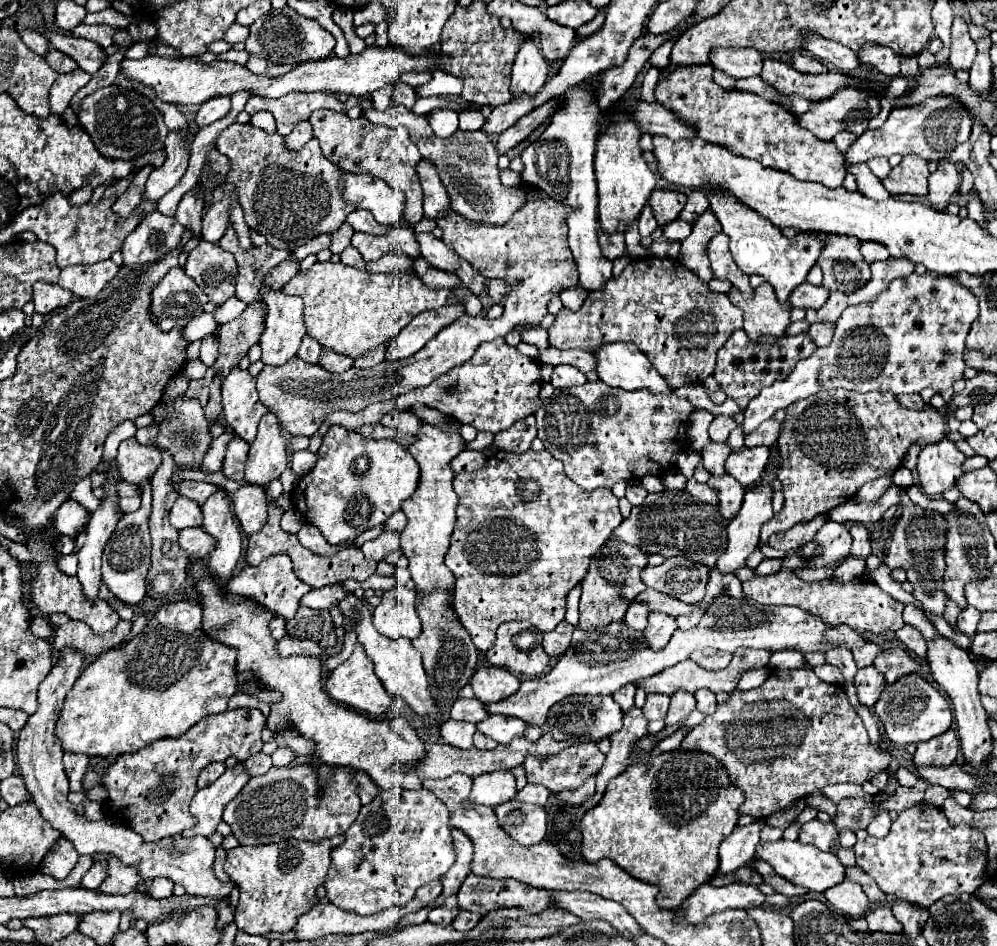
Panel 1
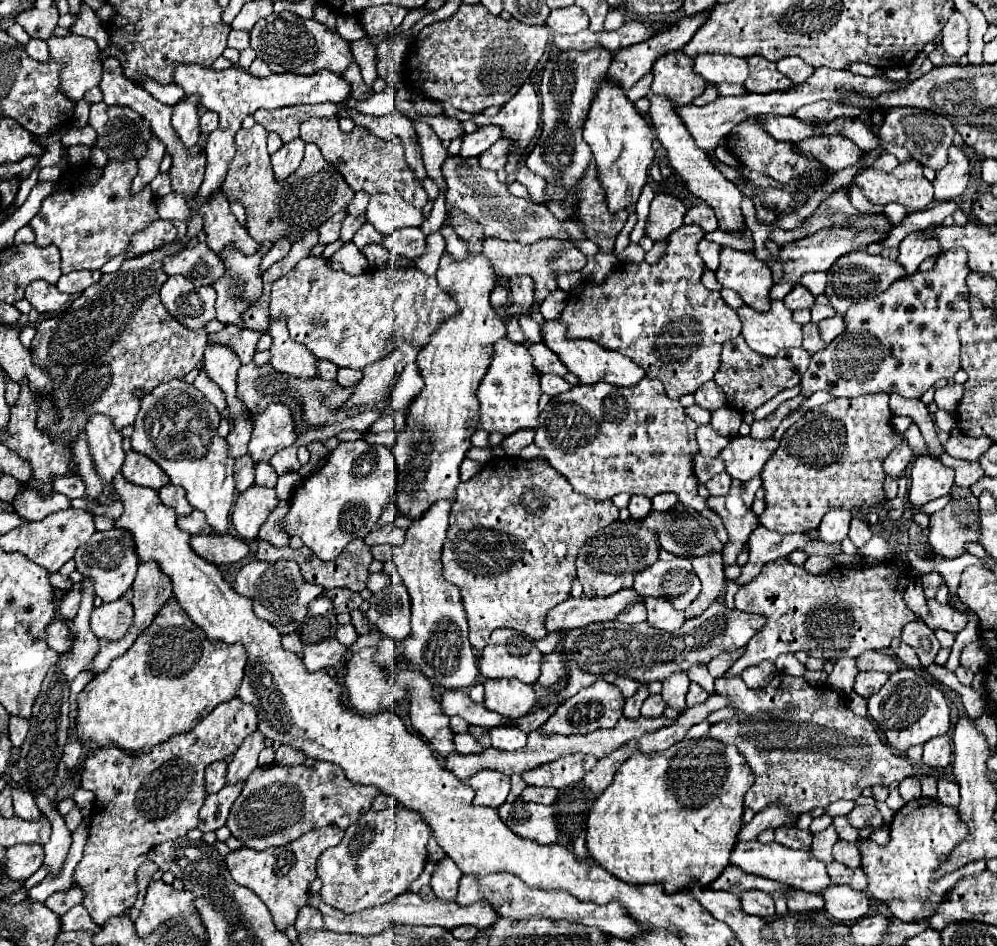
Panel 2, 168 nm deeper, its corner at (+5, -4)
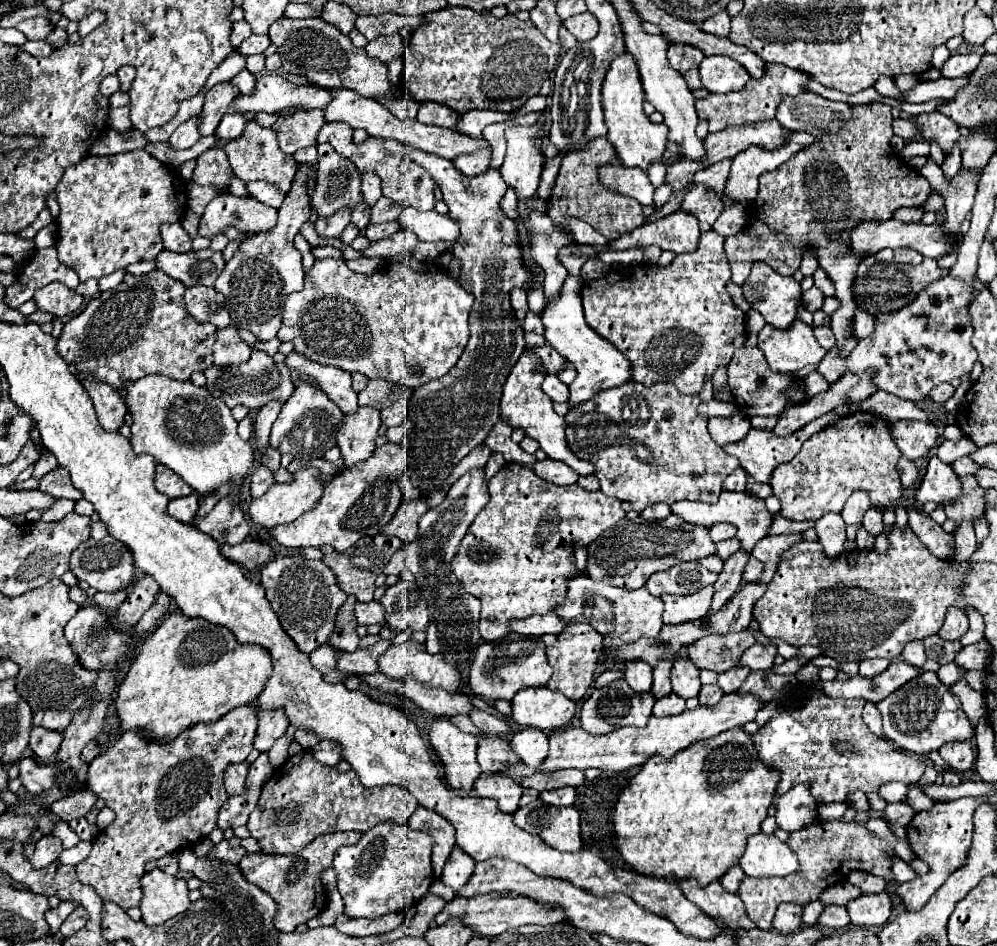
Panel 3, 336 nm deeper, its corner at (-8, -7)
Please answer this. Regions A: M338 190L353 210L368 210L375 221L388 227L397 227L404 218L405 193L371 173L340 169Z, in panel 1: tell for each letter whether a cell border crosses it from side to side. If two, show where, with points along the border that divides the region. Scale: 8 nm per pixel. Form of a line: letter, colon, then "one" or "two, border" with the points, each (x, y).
A: one

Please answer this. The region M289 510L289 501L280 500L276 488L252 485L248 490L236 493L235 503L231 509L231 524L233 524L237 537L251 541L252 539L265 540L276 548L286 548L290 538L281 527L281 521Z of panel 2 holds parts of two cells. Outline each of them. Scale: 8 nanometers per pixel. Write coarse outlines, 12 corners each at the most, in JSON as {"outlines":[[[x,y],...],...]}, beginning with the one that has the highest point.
{"outlines":[[[276,488],[236,493],[230,521],[237,537],[257,539],[279,501]],[[280,500],[258,533],[276,548],[286,548],[290,538],[281,527],[289,501]]]}

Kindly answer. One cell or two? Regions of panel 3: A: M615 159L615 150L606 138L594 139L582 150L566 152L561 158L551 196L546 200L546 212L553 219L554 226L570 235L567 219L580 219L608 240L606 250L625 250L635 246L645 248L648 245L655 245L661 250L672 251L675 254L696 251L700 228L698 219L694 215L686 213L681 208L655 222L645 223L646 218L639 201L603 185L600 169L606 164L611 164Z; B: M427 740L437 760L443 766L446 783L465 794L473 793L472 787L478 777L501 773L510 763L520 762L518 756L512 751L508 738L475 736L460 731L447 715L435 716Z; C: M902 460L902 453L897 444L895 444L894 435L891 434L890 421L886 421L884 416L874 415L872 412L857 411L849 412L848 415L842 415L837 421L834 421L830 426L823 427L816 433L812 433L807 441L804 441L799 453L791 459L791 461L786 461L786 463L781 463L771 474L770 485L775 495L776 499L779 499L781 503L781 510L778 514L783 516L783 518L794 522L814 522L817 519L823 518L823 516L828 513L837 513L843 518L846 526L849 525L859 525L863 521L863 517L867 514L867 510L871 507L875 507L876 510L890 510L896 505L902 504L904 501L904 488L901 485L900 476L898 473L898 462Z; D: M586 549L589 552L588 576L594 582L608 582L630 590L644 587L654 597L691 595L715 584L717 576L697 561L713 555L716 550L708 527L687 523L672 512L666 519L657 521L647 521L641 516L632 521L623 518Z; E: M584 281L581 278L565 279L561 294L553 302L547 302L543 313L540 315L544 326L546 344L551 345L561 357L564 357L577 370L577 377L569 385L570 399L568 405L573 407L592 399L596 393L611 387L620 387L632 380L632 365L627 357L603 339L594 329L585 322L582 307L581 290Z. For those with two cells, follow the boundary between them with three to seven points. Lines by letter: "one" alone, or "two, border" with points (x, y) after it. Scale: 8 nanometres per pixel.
A: two, border (644, 223), (629, 233), (622, 234), (608, 241)
B: two, border (479, 736), (475, 749), (475, 758), (483, 774)
C: two, border (871, 506), (867, 496), (862, 491), (855, 491), (845, 501), (840, 514)
D: two, border (696, 560), (678, 562), (664, 570), (656, 571), (644, 583), (644, 586)
E: one

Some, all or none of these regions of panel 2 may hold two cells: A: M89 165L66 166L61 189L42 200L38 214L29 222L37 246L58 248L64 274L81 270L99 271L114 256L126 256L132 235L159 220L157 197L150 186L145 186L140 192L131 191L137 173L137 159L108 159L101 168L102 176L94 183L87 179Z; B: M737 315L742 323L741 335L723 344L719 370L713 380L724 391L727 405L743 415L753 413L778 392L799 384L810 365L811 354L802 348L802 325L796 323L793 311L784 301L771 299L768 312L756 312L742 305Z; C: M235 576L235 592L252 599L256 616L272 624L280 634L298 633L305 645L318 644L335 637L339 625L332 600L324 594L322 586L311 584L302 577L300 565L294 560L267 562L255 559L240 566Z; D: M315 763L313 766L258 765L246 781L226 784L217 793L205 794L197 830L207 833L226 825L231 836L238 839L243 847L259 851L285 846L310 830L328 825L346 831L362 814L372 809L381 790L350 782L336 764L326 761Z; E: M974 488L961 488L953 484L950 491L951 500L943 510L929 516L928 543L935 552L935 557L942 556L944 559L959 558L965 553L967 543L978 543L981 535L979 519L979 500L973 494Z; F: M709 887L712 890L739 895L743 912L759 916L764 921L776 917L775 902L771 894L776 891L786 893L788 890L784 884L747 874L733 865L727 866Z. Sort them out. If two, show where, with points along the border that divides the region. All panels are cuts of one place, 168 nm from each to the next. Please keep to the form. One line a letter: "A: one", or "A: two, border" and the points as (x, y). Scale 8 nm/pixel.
A: one
B: two, border (741, 335), (742, 339), (753, 351), (767, 357), (773, 357), (784, 348), (801, 347)
C: two, border (323, 594), (320, 594), (308, 606), (307, 612), (296, 630), (297, 632)
D: two, border (245, 781), (240, 793), (229, 809), (225, 824)
E: one
F: two, border (738, 894), (744, 890), (760, 889), (770, 895)

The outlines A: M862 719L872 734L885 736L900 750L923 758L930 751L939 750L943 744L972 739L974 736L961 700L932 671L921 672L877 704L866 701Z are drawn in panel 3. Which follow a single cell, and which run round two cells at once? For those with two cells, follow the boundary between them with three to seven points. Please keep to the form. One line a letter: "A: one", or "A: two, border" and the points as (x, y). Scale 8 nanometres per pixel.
A: two, border (876, 704), (881, 716), (881, 728), (884, 735)

